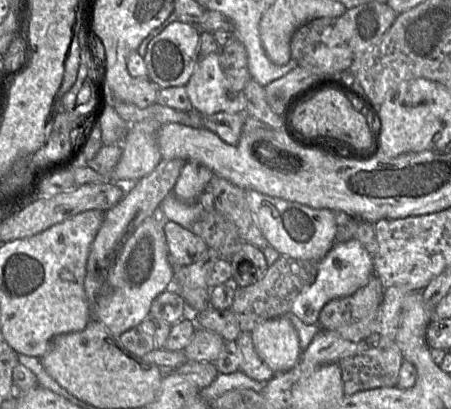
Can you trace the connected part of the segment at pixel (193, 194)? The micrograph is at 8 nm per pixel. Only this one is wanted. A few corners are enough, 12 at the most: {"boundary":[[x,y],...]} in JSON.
{"boundary":[[186,162],[172,192],[198,200],[213,176],[209,168]]}

